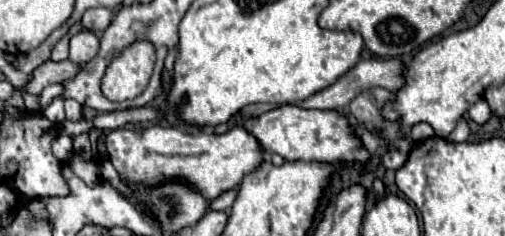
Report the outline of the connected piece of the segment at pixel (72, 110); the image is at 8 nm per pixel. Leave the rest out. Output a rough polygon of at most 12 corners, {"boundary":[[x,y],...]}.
{"boundary":[[75,99],[65,101],[69,121],[83,117],[83,107]]}

